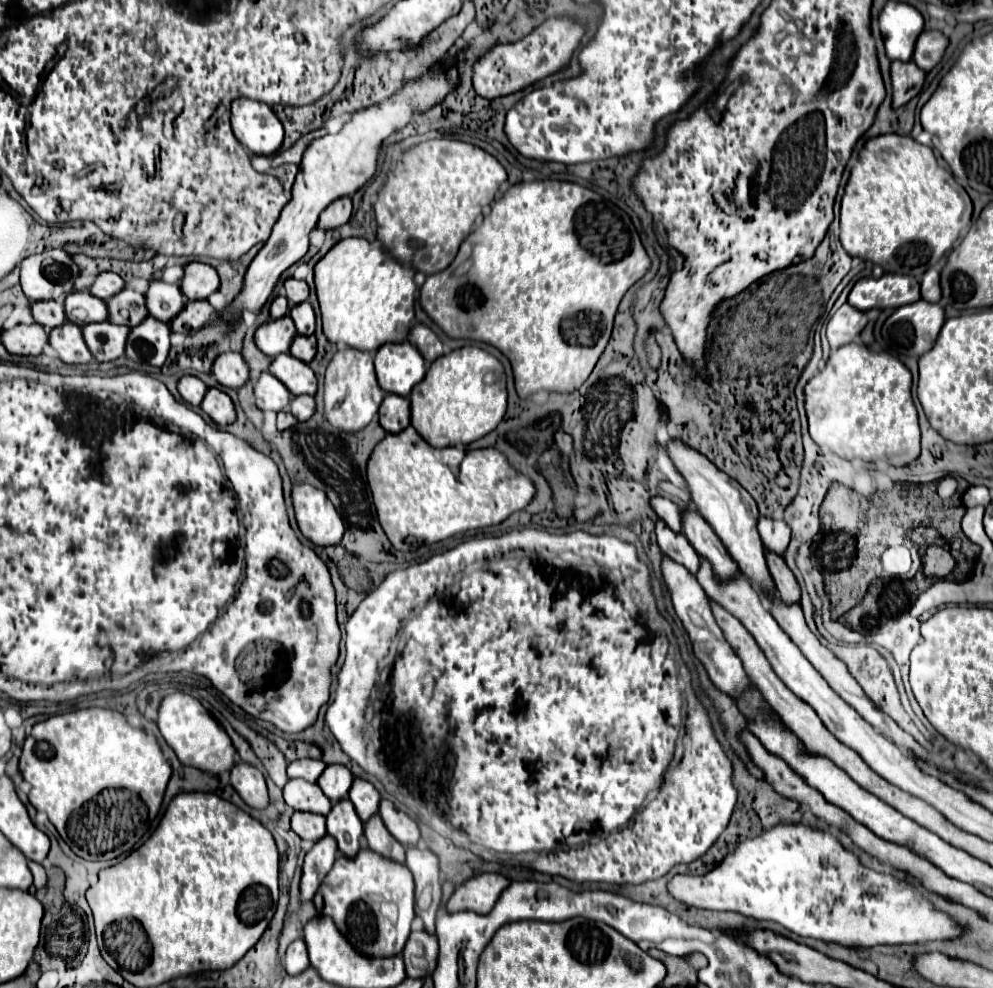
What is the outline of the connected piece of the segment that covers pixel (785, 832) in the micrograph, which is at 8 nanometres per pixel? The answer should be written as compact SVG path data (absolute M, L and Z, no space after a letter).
M781 821L737 845L715 869L701 877L675 875L669 883L675 899L711 911L735 911L783 925L799 937L837 943L849 949L959 939L965 927L935 909L911 883L863 869L839 839L805 823Z

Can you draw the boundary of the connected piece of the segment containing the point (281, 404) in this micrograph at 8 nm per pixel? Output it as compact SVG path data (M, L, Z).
M261 373L257 383L255 383L255 393L257 393L257 405L261 411L287 411L287 403L291 403L291 393L287 391L287 387L283 387L283 383L279 383L279 379L275 379L275 375L271 373Z

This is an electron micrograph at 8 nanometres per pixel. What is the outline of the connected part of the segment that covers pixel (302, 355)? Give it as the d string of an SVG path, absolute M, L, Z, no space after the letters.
M297 335L297 339L293 339L291 355L305 361L305 363L311 363L315 359L315 355L317 355L317 339L313 335L311 337Z

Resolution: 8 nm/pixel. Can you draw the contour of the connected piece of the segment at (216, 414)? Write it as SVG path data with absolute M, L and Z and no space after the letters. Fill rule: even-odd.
M209 389L205 399L203 399L203 405L201 409L221 427L225 425L231 425L235 419L237 419L237 413L235 413L235 405L231 401L231 397L227 393L223 393L221 389Z

